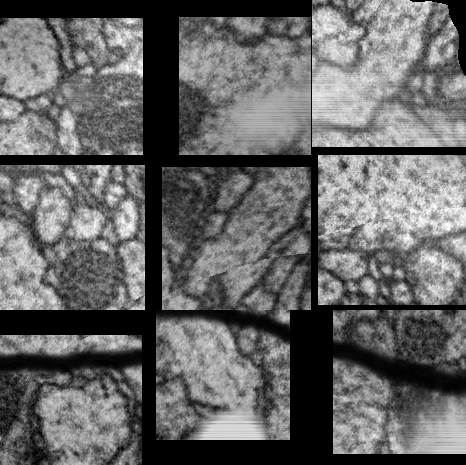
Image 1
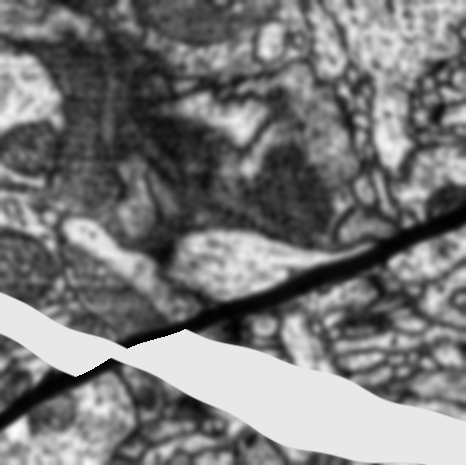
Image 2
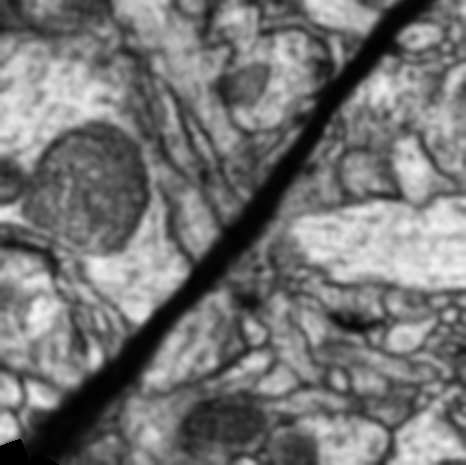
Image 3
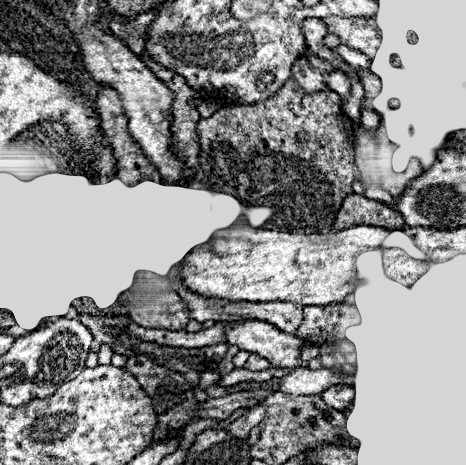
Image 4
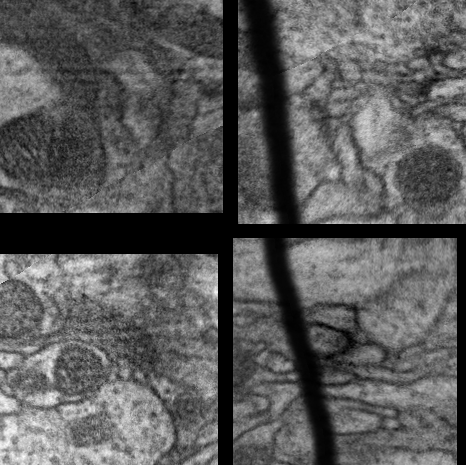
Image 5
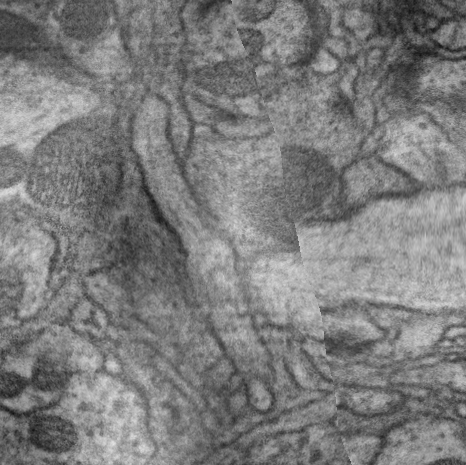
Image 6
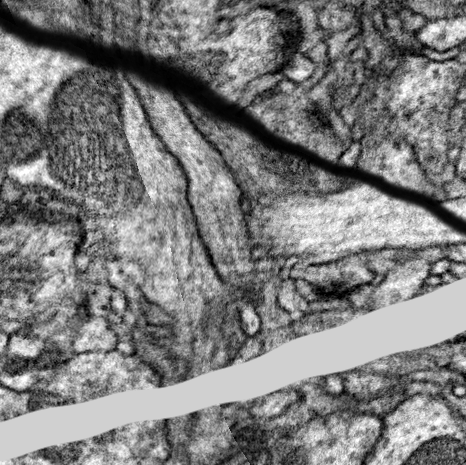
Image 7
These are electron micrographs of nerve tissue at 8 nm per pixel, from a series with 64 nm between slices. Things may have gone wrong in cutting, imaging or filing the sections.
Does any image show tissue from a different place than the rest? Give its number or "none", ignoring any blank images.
1

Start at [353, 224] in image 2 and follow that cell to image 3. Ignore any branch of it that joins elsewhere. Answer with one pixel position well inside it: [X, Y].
[361, 173]

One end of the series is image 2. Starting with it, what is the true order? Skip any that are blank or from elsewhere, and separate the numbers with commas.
2, 5, 4, 6, 7, 3

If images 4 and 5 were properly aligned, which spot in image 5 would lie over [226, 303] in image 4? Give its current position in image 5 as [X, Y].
[250, 299]

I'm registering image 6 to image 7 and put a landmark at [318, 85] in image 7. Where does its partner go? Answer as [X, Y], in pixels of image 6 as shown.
[341, 79]

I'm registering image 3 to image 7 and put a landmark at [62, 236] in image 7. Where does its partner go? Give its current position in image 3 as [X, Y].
[37, 262]

